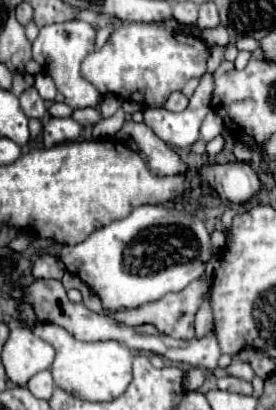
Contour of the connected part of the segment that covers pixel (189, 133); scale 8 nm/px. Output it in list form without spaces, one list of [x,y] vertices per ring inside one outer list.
[[[211,73],[201,77],[201,83],[189,105],[181,113],[171,113],[167,109],[147,109],[145,111],[145,125],[153,129],[157,137],[167,141],[173,147],[191,147],[199,139],[199,127],[209,113],[211,101]]]

